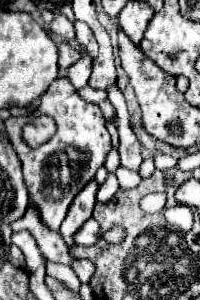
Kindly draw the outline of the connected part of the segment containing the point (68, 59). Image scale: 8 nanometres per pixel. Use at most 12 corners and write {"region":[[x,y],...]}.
{"region":[[60,44],[58,66],[62,70],[70,68],[80,52],[70,48],[68,44]]}

